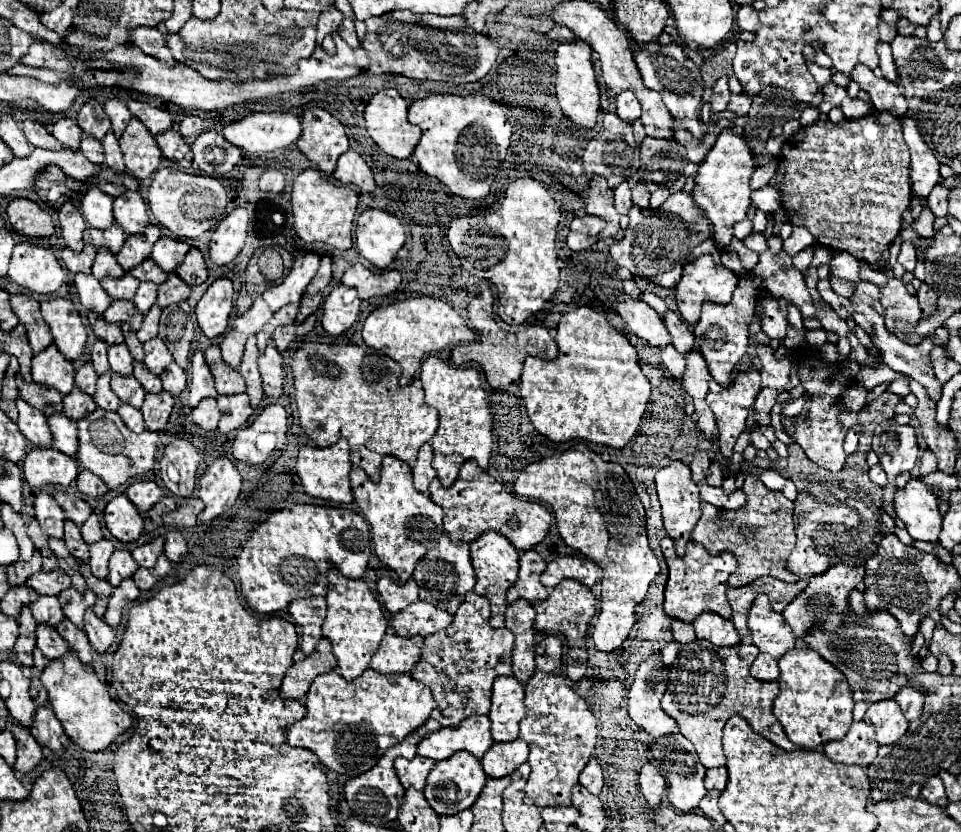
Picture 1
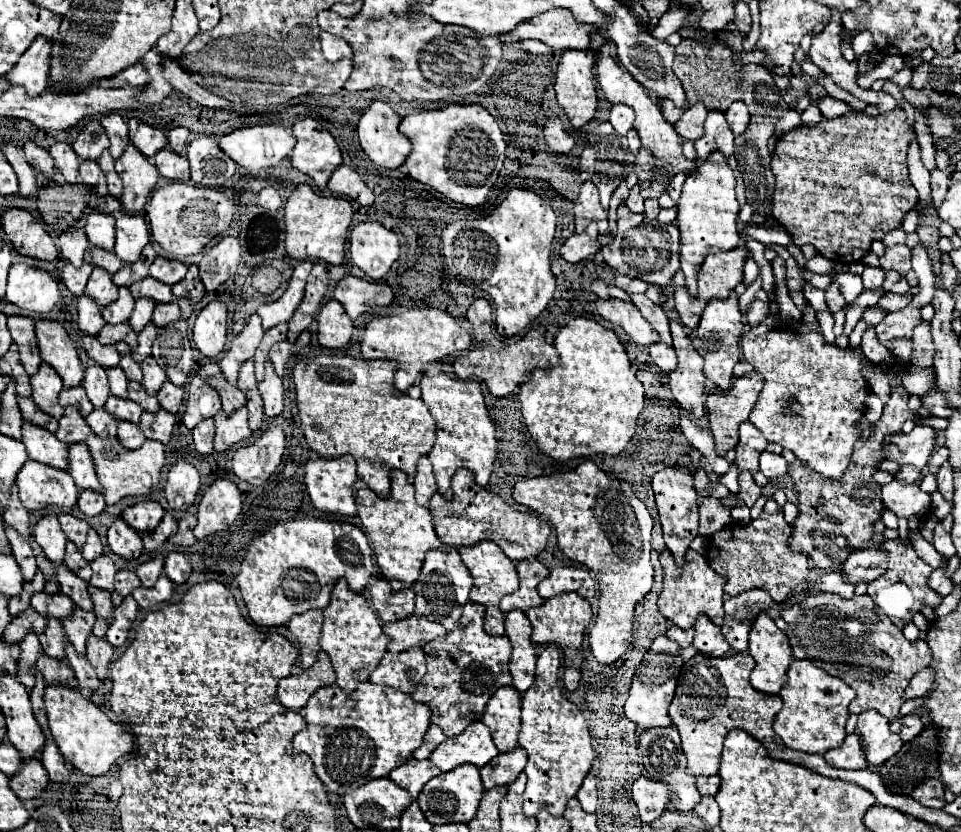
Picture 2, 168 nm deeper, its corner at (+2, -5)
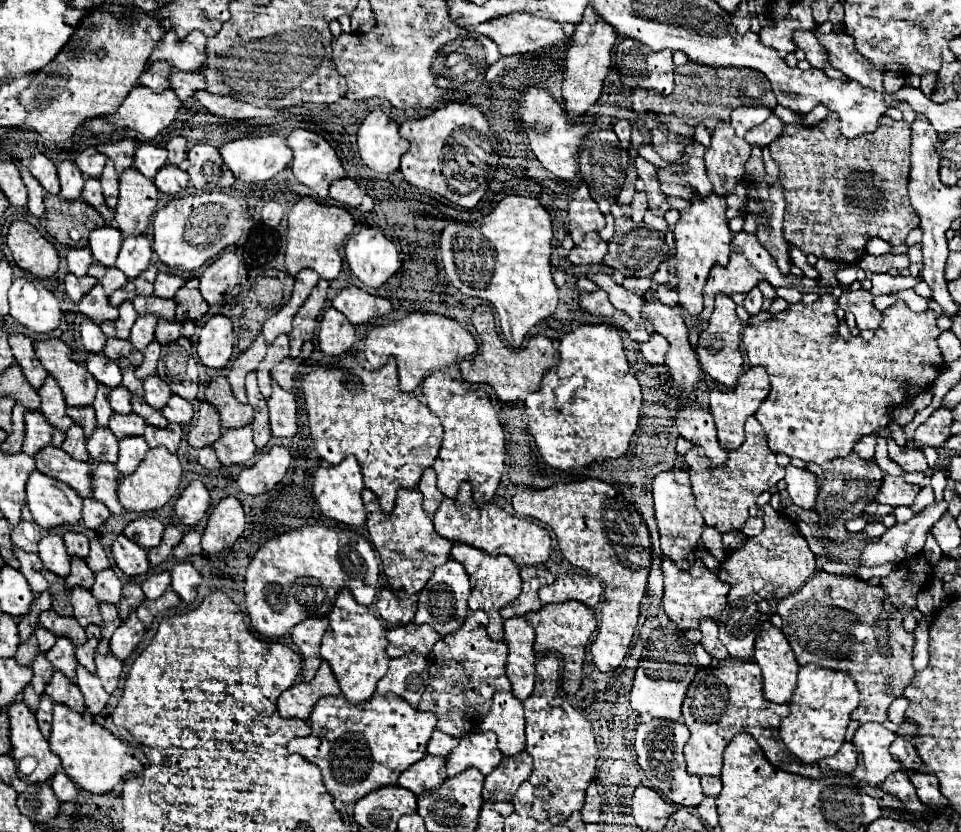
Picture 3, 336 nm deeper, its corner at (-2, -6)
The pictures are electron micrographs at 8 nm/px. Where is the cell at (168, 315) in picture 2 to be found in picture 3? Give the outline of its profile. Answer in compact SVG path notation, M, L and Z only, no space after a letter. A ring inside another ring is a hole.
M158 320L158 326L156 326L156 340L164 346L164 344L170 344L178 338L184 336L184 324L178 324L174 320Z

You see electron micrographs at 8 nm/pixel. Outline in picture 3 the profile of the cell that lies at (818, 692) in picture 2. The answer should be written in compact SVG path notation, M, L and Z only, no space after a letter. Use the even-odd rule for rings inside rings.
M806 664L798 674L798 688L790 700L790 714L780 724L780 736L786 748L802 762L818 762L834 756L844 744L850 714L860 704L860 692L846 672L836 672Z

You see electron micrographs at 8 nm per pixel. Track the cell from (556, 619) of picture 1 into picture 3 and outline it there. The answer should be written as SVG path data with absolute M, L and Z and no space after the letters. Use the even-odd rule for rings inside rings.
M562 602L562 604L548 604L542 606L536 612L528 612L524 616L530 626L536 632L536 642L534 642L534 652L556 652L563 660L565 673L582 676L583 664L585 660L585 649L592 632L596 630L596 618L590 608L586 608L582 602Z

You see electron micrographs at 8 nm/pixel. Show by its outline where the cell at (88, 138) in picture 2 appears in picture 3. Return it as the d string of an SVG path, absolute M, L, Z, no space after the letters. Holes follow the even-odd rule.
M94 146L86 148L86 150L84 150L82 154L78 154L78 158L76 158L78 170L80 170L82 174L90 176L90 178L100 178L104 164L106 164L106 158L104 158Z

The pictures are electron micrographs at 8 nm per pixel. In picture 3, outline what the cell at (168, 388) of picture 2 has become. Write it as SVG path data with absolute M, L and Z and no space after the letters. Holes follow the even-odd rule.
M172 396L170 404L166 404L162 414L168 422L188 426L190 420L192 420L192 404L188 400L182 400L180 396Z

